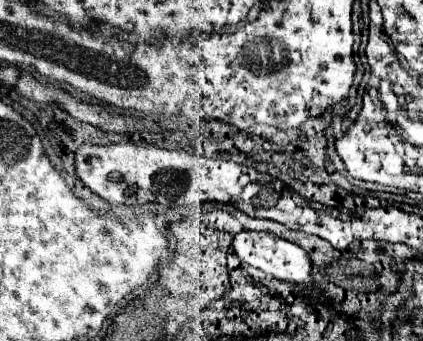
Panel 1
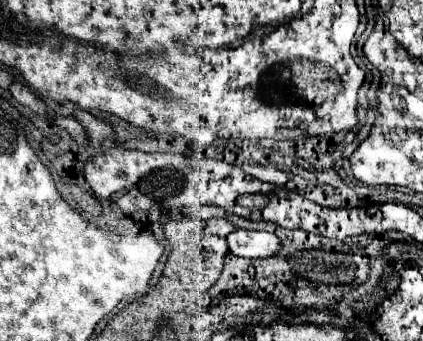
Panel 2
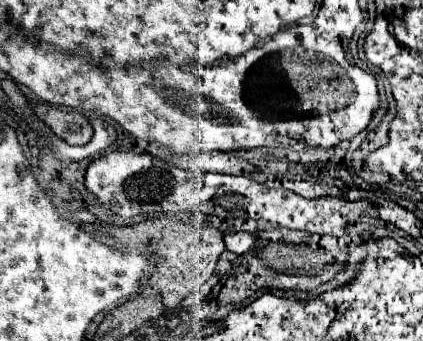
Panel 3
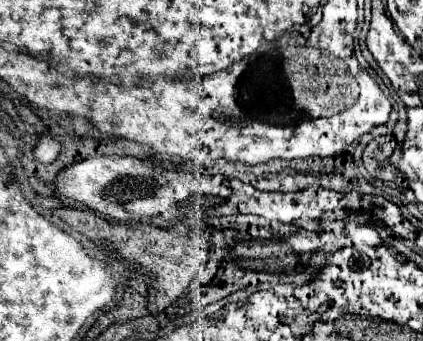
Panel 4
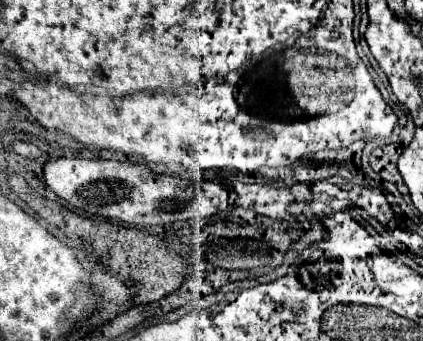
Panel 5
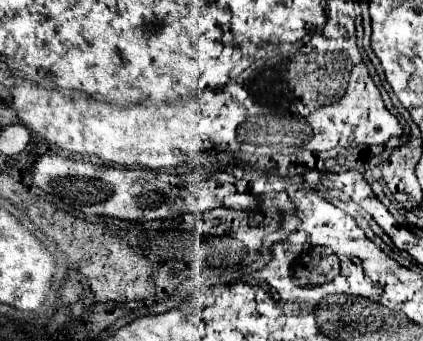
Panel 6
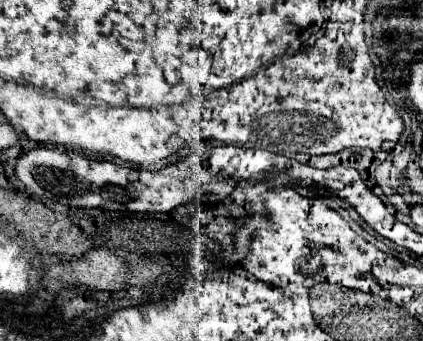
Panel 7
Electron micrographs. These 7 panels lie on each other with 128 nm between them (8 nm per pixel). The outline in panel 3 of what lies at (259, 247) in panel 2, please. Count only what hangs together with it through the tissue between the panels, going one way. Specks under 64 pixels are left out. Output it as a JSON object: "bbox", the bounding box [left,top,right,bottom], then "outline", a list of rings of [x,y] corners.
{"bbox":[224,232,260,256],"outline":[[[234,232],[234,234],[224,236],[226,250],[230,250],[238,256],[252,252],[258,246],[258,240],[260,240],[258,234],[252,234],[252,232]]]}

